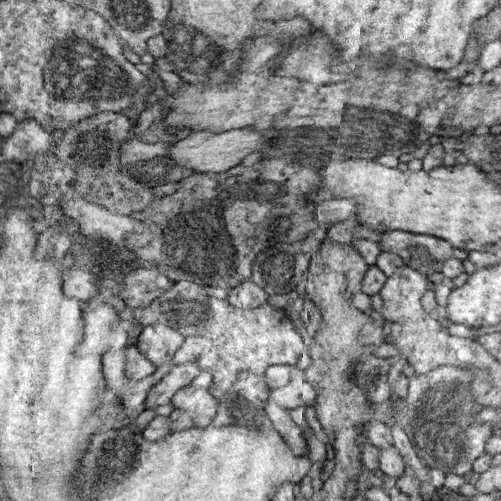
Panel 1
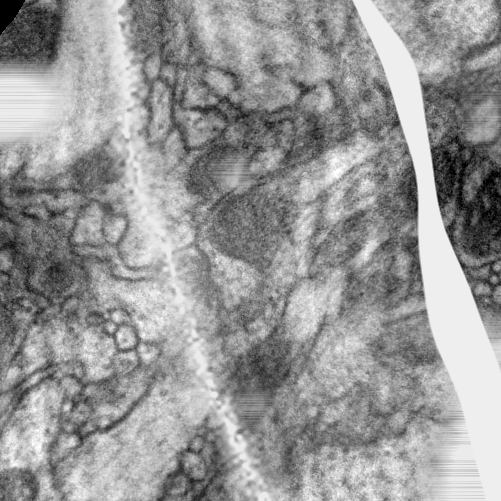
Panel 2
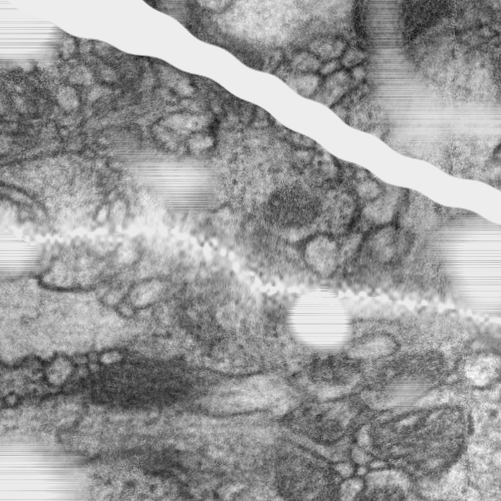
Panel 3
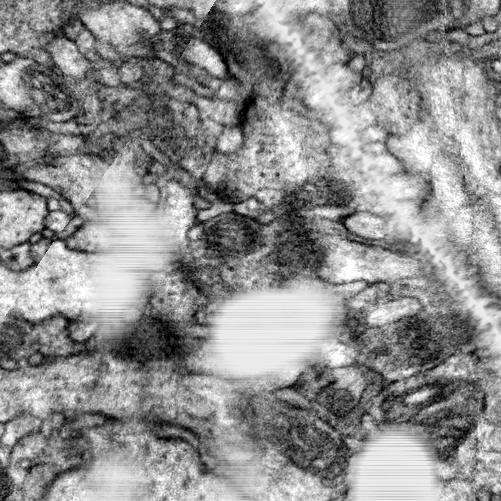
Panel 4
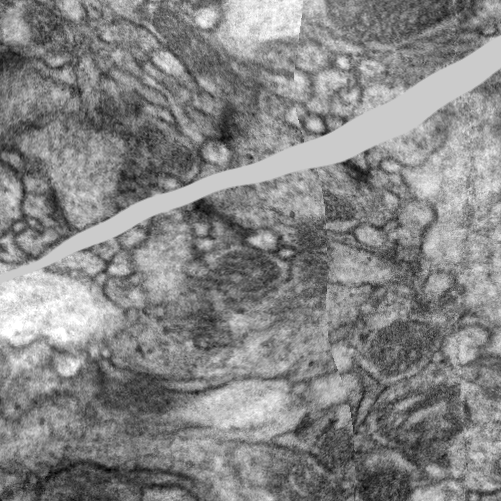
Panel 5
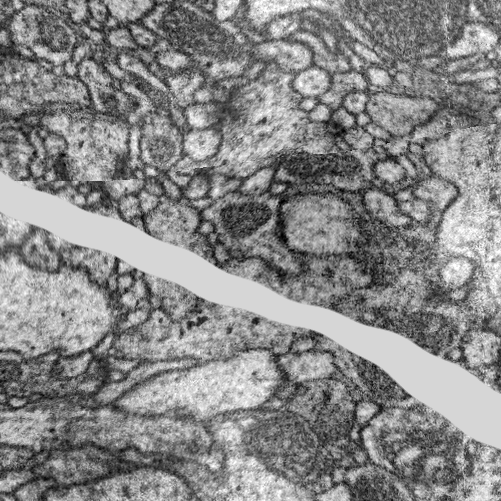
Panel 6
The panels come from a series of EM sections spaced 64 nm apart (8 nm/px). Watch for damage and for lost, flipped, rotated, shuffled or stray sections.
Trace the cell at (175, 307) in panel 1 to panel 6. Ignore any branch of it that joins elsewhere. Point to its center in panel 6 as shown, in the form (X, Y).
(265, 145)

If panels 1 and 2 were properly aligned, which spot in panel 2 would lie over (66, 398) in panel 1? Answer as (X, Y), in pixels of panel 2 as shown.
(222, 27)

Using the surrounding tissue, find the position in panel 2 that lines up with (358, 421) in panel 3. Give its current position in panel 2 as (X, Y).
(413, 261)

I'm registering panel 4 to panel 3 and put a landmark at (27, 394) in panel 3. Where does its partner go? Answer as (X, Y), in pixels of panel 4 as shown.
(52, 352)

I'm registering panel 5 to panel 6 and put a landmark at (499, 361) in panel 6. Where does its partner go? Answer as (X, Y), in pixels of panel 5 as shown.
(475, 363)

